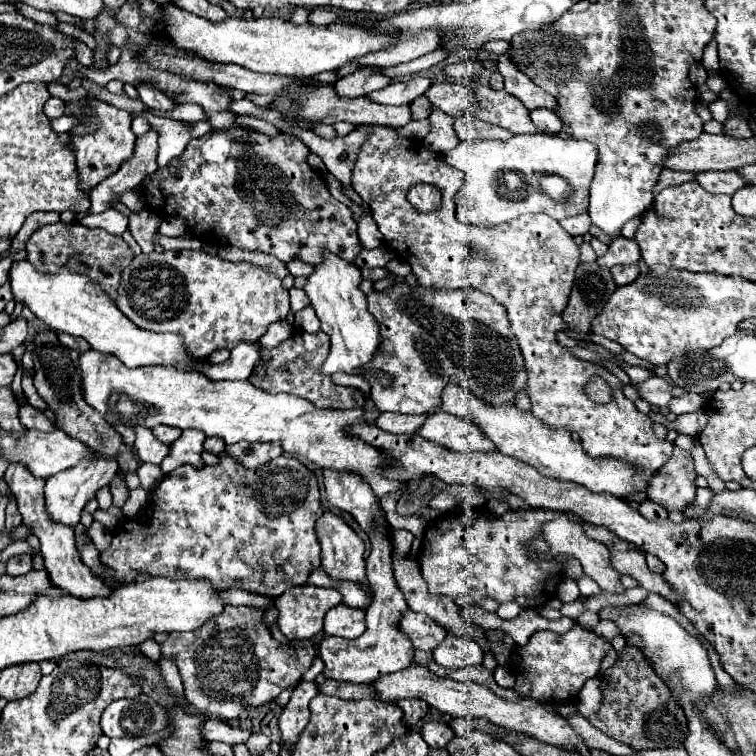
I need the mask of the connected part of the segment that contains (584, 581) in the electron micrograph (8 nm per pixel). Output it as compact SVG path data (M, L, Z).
M581 576L581 578L577 580L577 586L579 586L579 590L581 590L581 596L585 596L585 598L591 598L591 596L601 594L601 588L599 588L589 576Z

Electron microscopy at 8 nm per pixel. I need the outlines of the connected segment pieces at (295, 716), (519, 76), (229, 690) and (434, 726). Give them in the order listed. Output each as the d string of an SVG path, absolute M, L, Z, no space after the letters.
M303 680L301 684L297 684L289 704L279 716L281 740L289 748L289 754L293 754L293 744L297 744L301 732L309 722L309 702L313 696L317 696L317 684Z
M505 54L499 56L499 72L505 78L505 90L523 102L525 108L547 108L557 112L557 100L545 90L537 88Z
M231 604L225 606L217 620L195 632L169 634L161 650L165 658L175 658L189 706L219 720L233 720L245 708L275 700L285 688L301 680L317 656L311 644L293 650L283 648L271 636L259 608Z
M427 720L421 728L423 740L429 744L429 748L445 748L447 742L453 738L453 730L439 720Z

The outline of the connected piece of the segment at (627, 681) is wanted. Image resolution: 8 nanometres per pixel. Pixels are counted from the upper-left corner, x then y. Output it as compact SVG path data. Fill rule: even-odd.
M625 646L619 660L603 674L603 704L589 722L605 736L615 738L633 750L649 748L677 748L687 736L687 720L683 708L673 702L667 684L649 668L647 660L637 648Z

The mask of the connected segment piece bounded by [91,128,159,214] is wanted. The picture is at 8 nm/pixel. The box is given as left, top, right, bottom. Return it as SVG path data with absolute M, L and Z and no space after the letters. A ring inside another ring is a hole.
M151 128L147 134L139 136L135 140L135 150L129 160L121 164L121 168L105 178L97 188L91 192L91 212L103 212L109 208L111 200L117 200L117 196L125 190L135 190L143 178L151 172L155 172L157 166L157 150L159 150L159 134Z

